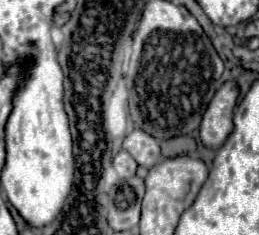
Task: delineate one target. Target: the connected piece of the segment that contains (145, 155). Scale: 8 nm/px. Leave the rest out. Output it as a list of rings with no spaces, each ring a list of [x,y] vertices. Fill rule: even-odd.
[[[134,129],[122,143],[122,147],[136,159],[138,165],[142,167],[152,167],[162,159],[162,151],[160,151],[160,143],[148,135],[146,131]]]

